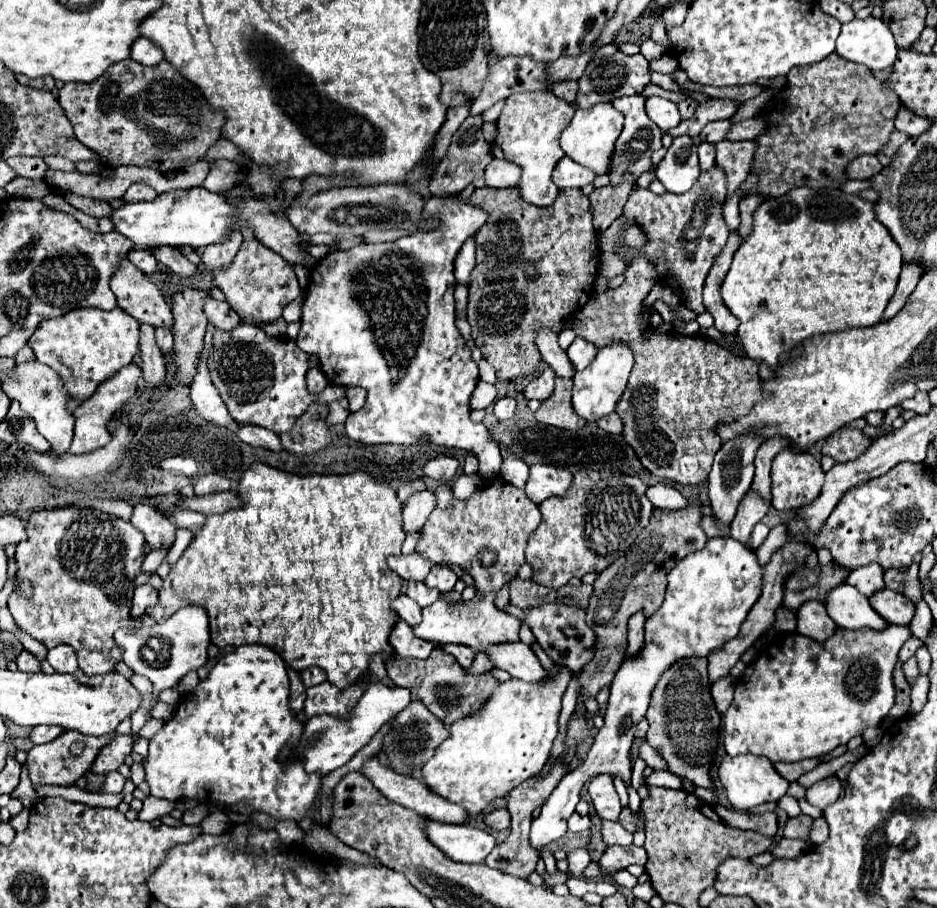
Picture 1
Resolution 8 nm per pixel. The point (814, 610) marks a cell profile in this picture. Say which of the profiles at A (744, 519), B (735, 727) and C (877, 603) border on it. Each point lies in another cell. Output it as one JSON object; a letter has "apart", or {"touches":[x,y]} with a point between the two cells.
{"A":"apart","B":{"touches":[814,639]},"C":"apart"}

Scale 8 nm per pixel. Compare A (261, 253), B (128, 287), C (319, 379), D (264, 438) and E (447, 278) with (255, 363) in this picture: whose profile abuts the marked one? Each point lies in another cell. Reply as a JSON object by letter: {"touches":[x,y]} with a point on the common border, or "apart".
{"A":{"touches":[247,322]},"B":"apart","C":{"touches":[306,384]},"D":{"touches":[258,426]},"E":{"touches":[300,347]}}

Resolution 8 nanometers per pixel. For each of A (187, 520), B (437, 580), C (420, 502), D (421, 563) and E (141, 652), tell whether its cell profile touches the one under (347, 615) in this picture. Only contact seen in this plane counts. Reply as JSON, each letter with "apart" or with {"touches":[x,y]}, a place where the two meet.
{"A":{"touches":[200,527]},"B":"apart","C":{"touches":[401,519]},"D":{"touches":[392,568]},"E":{"touches":[193,604]}}

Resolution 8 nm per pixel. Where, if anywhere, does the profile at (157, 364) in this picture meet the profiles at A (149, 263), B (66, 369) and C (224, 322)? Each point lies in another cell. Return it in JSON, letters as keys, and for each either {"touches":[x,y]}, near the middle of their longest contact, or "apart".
{"A":"apart","B":{"touches":[139,336]},"C":"apart"}

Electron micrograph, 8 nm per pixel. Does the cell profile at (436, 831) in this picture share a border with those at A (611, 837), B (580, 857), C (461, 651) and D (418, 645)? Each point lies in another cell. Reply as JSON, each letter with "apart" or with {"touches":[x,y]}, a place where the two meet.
{"A":"apart","B":"apart","C":"apart","D":"apart"}

